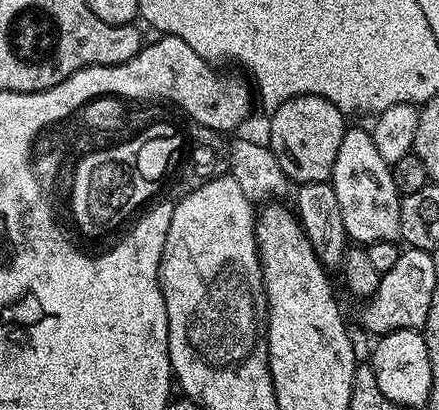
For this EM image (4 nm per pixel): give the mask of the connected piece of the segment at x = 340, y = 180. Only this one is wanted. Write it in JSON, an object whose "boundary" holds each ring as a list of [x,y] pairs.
{"boundary":[[[348,128],[337,150],[337,163],[333,163],[330,182],[333,195],[337,195],[337,207],[341,207],[341,220],[345,222],[345,231],[352,242],[366,247],[375,241],[398,242],[401,238],[401,194],[393,183],[391,167],[381,159],[377,143],[373,143],[370,132],[364,129]]]}

